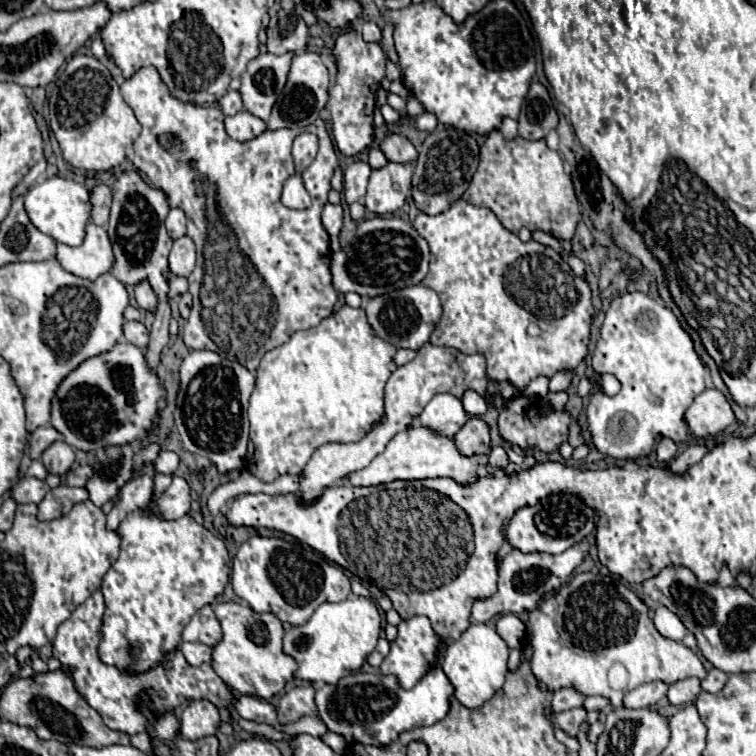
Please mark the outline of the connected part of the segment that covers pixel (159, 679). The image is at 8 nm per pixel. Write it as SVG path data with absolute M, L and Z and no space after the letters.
M96 590L84 604L80 604L68 622L64 622L58 628L58 634L52 642L54 658L58 658L72 674L72 680L76 682L76 688L80 694L88 700L88 704L100 714L102 722L110 730L126 732L126 734L138 734L144 732L152 722L154 714L164 714L168 710L174 710L184 700L210 700L218 708L226 708L232 704L232 692L222 682L222 678L214 672L214 668L206 662L202 666L190 666L180 650L176 650L172 656L168 656L158 668L140 674L140 676L126 676L118 672L114 666L106 666L98 658L98 642L100 642L100 624L104 614L104 598L102 592Z

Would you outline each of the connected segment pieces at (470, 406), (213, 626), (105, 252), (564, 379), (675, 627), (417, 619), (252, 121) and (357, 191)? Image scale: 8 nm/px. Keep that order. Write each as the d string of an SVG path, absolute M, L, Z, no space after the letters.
M468 390L468 392L464 394L462 404L464 404L464 410L466 410L470 416L478 416L478 418L482 418L482 416L486 414L486 410L488 410L484 398L478 396L478 394L472 392L472 390Z
M210 606L200 608L182 630L182 642L202 642L214 646L220 640L220 624Z
M92 222L86 226L86 240L82 242L82 246L72 248L58 244L56 260L70 274L88 280L96 280L100 274L112 272L114 266L114 254L108 234L102 226L96 226Z
M558 372L554 378L550 378L549 392L566 391L572 384L572 374L570 372Z
M658 606L654 610L654 626L662 636L666 636L670 640L676 640L676 642L680 642L684 638L684 634L686 634L686 626L666 606Z
M414 616L408 620L402 620L398 624L398 636L394 642L390 642L390 652L384 658L384 662L380 664L380 672L382 674L392 674L396 676L396 680L400 682L400 686L404 686L404 690L412 688L428 670L434 670L436 666L436 652L438 652L438 644L440 638L438 634L432 630L430 620L426 616Z
M246 110L244 112L238 112L236 116L228 116L226 120L226 132L232 140L238 140L238 142L246 142L246 140L252 140L256 136L260 136L264 130L266 130L266 124L248 114Z
M352 162L344 172L344 200L350 206L352 202L358 202L366 194L368 178L370 178L370 166L366 162Z

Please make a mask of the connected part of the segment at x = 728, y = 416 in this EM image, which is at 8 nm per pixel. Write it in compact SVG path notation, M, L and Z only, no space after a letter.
M716 388L704 390L700 396L694 398L692 406L684 412L684 424L688 432L696 438L720 434L734 422L736 418L730 408L730 402Z

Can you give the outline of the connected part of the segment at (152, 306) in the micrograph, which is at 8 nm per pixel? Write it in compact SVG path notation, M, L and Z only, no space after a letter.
M148 280L138 282L138 284L134 286L134 296L136 296L136 302L138 302L140 308L144 308L144 310L152 310L152 312L156 310L156 302L158 302L158 298L156 298L152 286L148 284Z

